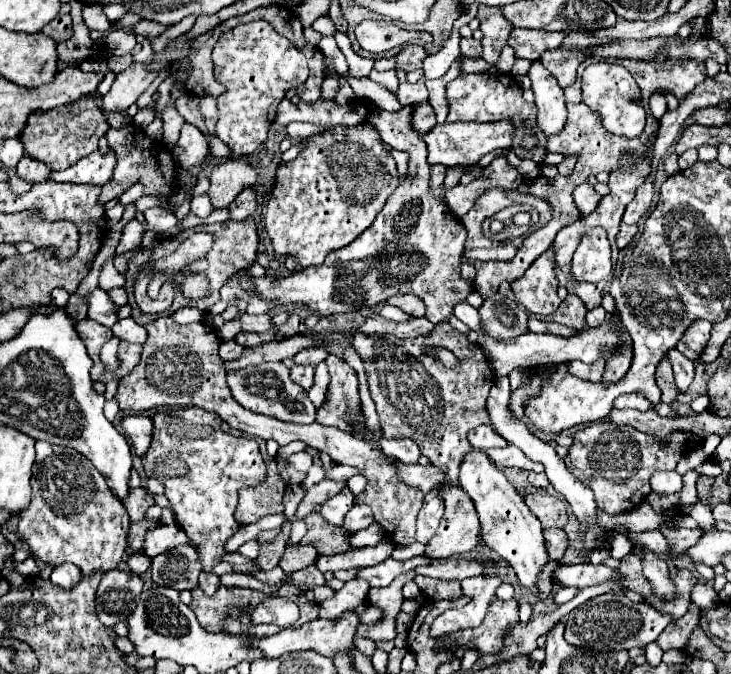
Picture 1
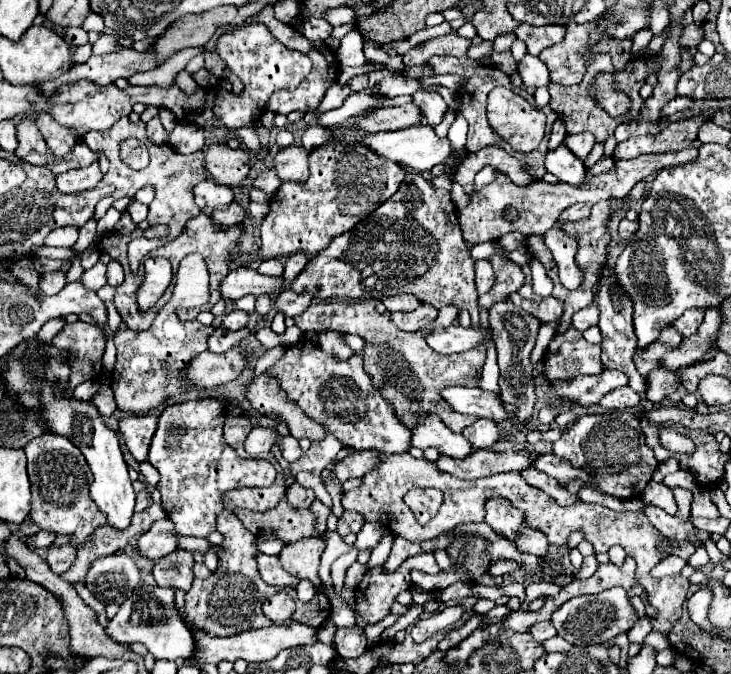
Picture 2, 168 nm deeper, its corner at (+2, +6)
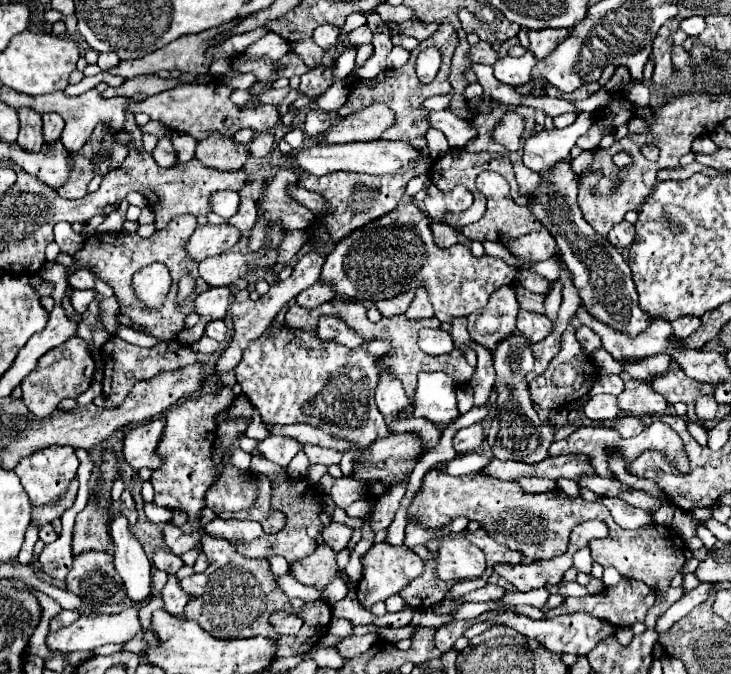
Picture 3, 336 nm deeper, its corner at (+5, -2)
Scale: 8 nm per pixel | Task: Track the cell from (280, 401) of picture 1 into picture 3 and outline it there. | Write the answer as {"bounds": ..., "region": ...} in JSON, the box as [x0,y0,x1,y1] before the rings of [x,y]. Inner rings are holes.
{"bounds":[304,444,342,466],"region":[[[304,444],[304,452],[306,452],[306,456],[310,458],[312,464],[332,466],[332,464],[338,464],[340,458],[342,458],[340,452],[328,450],[328,448],[322,448],[322,446],[316,446],[316,444]]]}

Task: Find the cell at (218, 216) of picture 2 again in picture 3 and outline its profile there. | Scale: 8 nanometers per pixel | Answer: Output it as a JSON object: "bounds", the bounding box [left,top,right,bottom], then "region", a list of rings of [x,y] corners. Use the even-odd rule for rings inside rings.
{"bounds":[188,224,240,262],"region":[[[204,224],[198,226],[196,232],[192,234],[188,242],[188,256],[194,258],[196,262],[208,258],[208,256],[218,256],[230,248],[234,248],[240,240],[238,228],[230,224]]]}

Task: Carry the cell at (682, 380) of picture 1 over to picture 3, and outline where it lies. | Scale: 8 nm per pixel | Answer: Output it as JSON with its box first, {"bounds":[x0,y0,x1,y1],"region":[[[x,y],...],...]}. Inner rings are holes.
{"bounds":[618,380,668,416],"region":[[[628,380],[626,390],[618,396],[618,406],[624,412],[646,416],[646,414],[660,414],[668,402],[658,392],[652,392],[652,386],[648,382],[640,380]]]}

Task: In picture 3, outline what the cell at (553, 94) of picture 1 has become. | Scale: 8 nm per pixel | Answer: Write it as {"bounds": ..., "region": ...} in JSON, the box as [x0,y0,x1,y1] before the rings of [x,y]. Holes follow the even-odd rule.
{"bounds":[494,52,536,86],"region":[[[526,52],[522,58],[502,58],[494,64],[494,76],[504,82],[504,84],[512,84],[512,86],[520,86],[520,84],[528,84],[528,80],[532,80],[532,68],[536,64],[536,58],[532,56],[532,52]]]}

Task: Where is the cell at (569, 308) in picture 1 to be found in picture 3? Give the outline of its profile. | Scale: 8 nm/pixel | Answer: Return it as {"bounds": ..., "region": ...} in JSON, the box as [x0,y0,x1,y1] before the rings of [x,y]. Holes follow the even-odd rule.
{"bounds":[518,310,552,342],"region":[[[528,310],[518,312],[518,328],[526,338],[530,338],[530,342],[540,342],[552,332],[552,324],[544,314]]]}

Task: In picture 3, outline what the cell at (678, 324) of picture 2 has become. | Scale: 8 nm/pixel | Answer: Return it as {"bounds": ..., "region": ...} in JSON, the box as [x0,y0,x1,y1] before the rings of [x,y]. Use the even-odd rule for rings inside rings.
{"bounds":[672,316,700,338],"region":[[[682,316],[672,322],[676,338],[688,338],[698,326],[700,326],[700,318],[696,318],[696,316]]]}

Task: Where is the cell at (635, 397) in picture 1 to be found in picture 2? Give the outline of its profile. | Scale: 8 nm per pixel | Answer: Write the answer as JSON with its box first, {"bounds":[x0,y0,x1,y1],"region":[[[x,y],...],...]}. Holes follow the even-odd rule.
{"bounds":[599,386,641,410],"region":[[[623,386],[603,396],[599,406],[609,408],[609,410],[627,410],[627,408],[635,408],[639,402],[641,402],[641,396],[633,392],[629,386]]]}

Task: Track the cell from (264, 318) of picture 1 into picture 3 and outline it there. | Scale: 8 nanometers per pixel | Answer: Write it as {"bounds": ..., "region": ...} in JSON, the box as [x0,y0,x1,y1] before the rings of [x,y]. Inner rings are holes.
{"bounds":[206,320,228,342],"region":[[[212,320],[212,322],[206,324],[206,334],[210,338],[218,340],[218,342],[224,342],[226,340],[226,332],[228,332],[228,328],[226,328],[226,324],[222,320]]]}

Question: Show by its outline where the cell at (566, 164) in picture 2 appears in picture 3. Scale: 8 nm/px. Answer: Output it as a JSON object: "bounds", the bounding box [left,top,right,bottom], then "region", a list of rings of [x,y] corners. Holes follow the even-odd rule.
{"bounds":[522,112,592,172],"region":[[[582,112],[578,114],[576,122],[570,124],[568,128],[552,132],[542,130],[540,134],[530,136],[524,142],[524,154],[522,154],[524,164],[534,172],[552,170],[556,162],[570,158],[570,150],[574,148],[576,140],[588,132],[590,124],[592,124],[592,114]]]}

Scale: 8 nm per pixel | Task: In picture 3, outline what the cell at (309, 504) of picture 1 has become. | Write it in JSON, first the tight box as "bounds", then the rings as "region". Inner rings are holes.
{"bounds":[350,432,422,484],"region":[[[392,432],[388,438],[376,440],[364,450],[364,456],[360,456],[360,464],[354,464],[350,476],[360,482],[384,480],[396,484],[408,472],[412,472],[412,468],[422,456],[420,450],[422,448],[416,434]]]}

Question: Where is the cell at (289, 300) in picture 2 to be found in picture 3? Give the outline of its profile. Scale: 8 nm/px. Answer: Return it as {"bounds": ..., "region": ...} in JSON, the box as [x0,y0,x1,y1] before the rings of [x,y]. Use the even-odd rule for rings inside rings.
{"bounds":[294,284,336,308],"region":[[[314,284],[312,288],[306,288],[304,292],[300,292],[300,296],[296,296],[294,304],[300,308],[316,308],[324,302],[330,302],[336,296],[336,292],[328,286],[328,284]]]}

